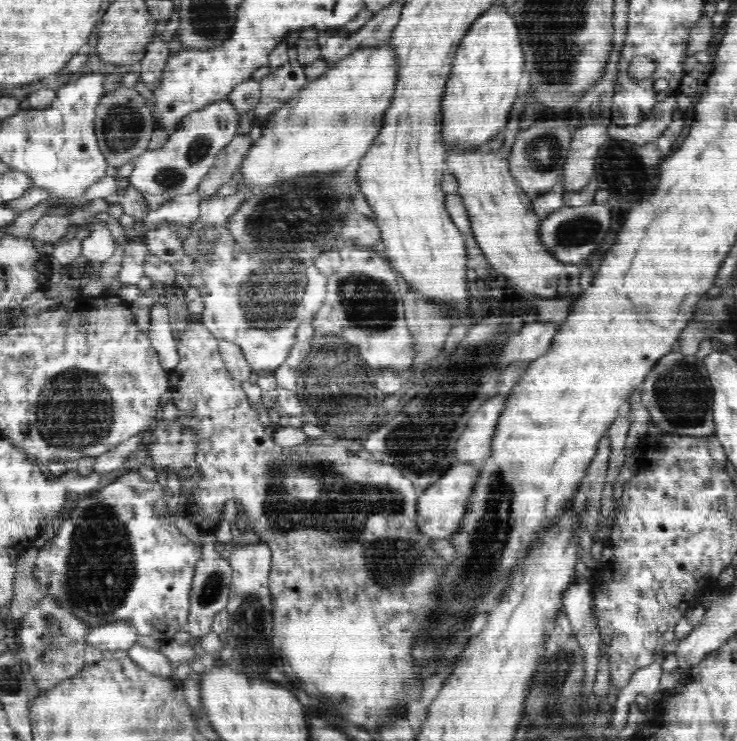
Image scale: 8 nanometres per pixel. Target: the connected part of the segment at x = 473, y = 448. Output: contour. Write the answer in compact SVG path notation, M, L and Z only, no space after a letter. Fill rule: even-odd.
M494 395L479 406L456 441L455 462L483 462L492 456L493 434L507 396Z

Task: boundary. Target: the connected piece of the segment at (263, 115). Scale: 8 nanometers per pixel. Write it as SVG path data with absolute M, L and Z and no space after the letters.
M288 62L268 73L260 82L261 98L254 108L256 123L264 125L266 119L288 103L310 80L299 62Z

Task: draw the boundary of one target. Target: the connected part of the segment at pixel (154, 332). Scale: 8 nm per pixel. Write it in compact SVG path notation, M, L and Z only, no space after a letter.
M156 302L150 310L150 327L147 335L152 340L154 350L158 352L161 366L166 370L174 370L179 362L176 342L170 332L170 318L167 306Z

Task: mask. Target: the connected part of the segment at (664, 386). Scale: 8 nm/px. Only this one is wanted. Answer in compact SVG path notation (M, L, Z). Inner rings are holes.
M674 349L658 360L646 378L650 378L650 382L642 386L640 400L648 408L652 423L664 431L678 435L688 435L689 432L694 437L709 437L715 434L714 389L703 359L696 355L684 356Z

